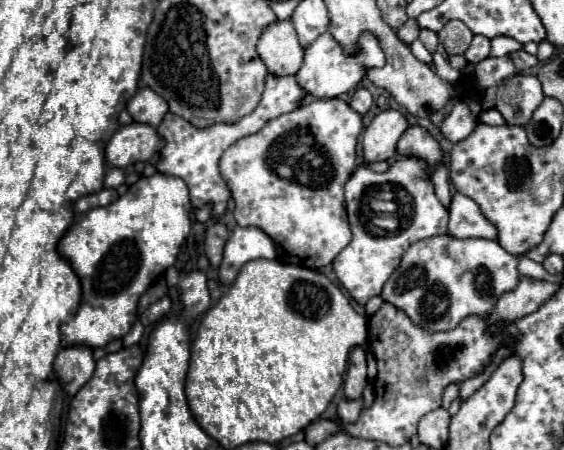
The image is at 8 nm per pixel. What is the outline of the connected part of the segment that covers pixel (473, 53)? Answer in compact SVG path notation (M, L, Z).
M474 36L470 48L464 52L464 58L468 62L480 62L490 56L490 40L486 36Z

